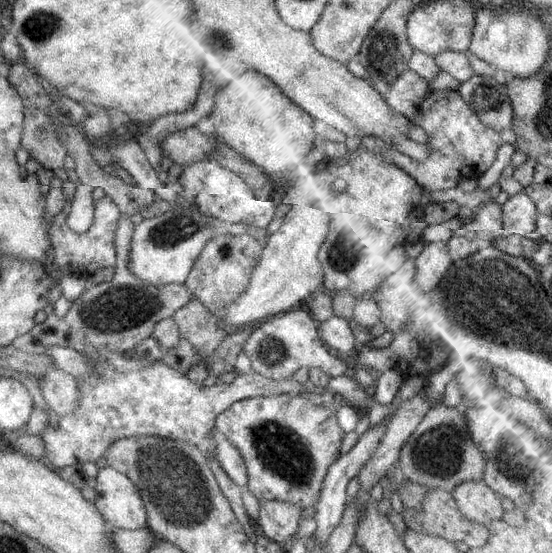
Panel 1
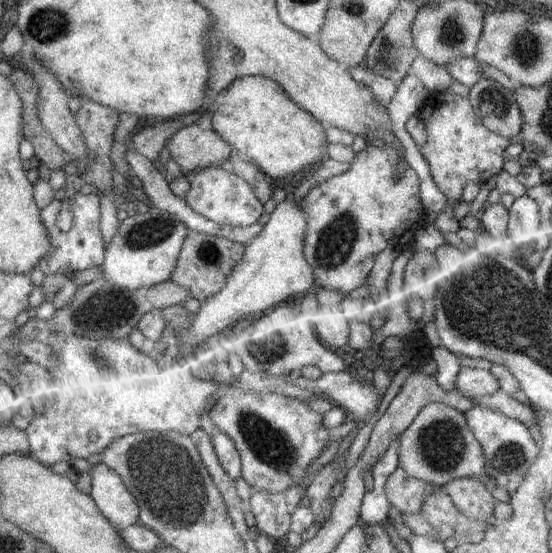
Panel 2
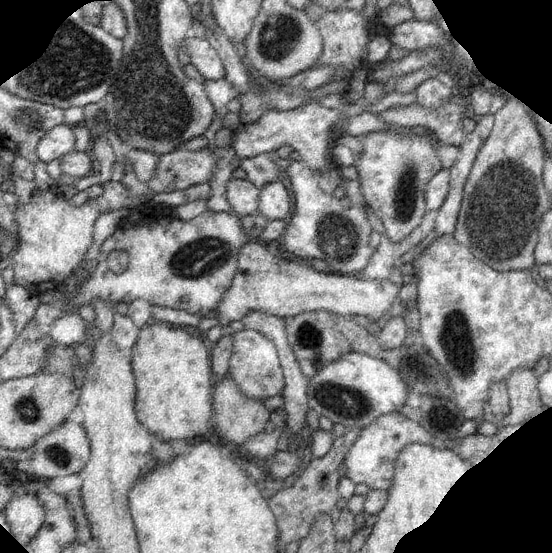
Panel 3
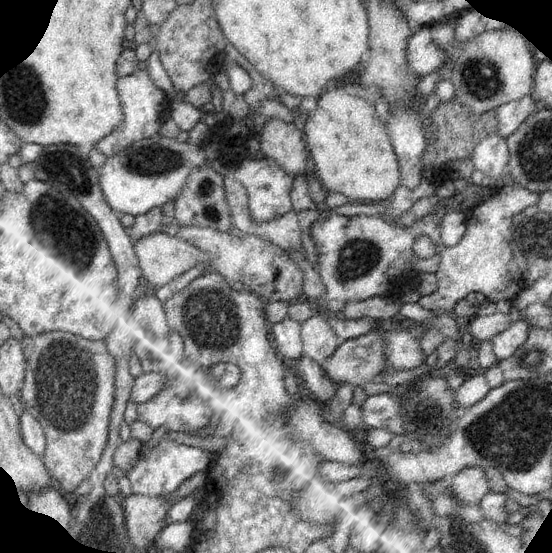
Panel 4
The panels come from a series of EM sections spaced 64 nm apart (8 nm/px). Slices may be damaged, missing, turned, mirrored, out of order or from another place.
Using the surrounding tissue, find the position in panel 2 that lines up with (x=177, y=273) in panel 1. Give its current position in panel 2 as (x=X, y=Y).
(x=163, y=271)

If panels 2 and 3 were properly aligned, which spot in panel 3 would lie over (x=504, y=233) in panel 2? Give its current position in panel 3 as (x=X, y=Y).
(x=79, y=147)

